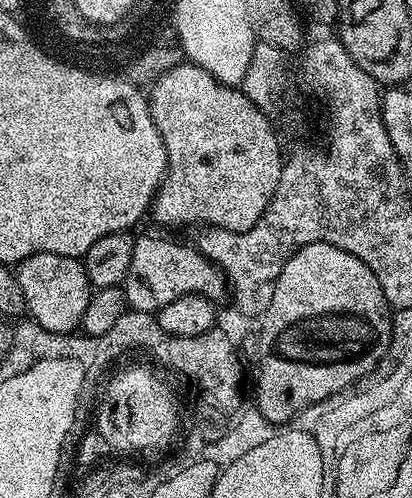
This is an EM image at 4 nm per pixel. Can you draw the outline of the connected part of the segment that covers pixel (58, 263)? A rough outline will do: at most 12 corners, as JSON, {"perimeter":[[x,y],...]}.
{"perimeter":[[38,253],[16,276],[31,322],[79,328],[94,290],[80,259]]}

